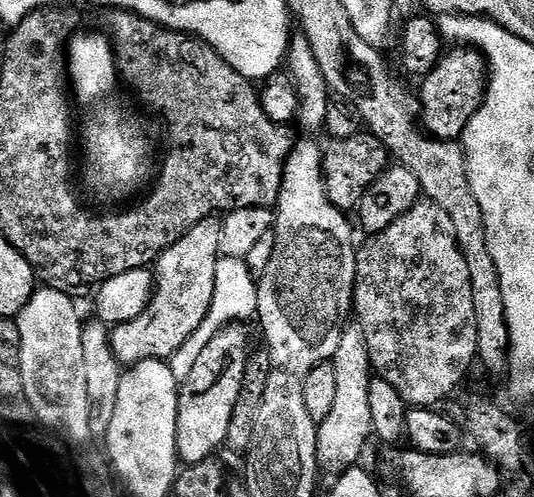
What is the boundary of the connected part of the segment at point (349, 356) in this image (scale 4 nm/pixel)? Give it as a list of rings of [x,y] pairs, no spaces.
[[[356,323],[347,326],[331,363],[336,372],[335,404],[328,417],[318,426],[317,463],[325,476],[328,474],[329,477],[337,477],[359,464],[357,462],[373,434],[368,385],[374,375],[362,327]]]

